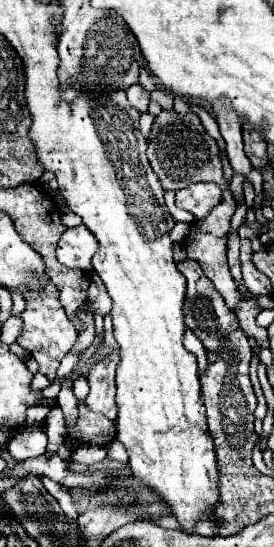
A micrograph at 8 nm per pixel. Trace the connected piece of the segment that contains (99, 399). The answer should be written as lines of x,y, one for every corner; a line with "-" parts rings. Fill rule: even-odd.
112,352
108,358
100,360
96,366
92,366
90,376
88,376
90,394
86,398
86,406
92,412
102,412
112,422
118,420
118,406
114,402
114,394
116,394
114,376
116,376
118,360
120,360
120,354

